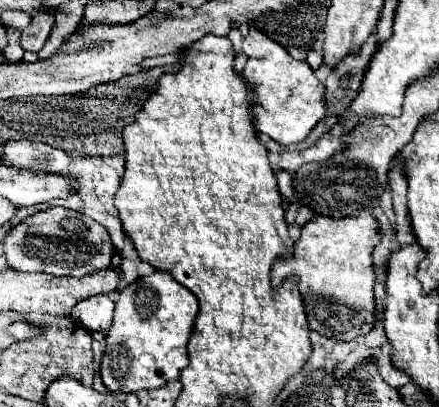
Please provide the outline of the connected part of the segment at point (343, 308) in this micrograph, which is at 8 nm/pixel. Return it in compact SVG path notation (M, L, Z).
M370 212L344 218L314 218L302 228L302 236L294 246L292 258L278 258L274 262L272 282L278 286L286 274L298 274L299 290L306 311L310 311L312 330L326 338L350 342L368 334L376 324L374 288L378 280L374 274L372 252L378 242L380 226Z

